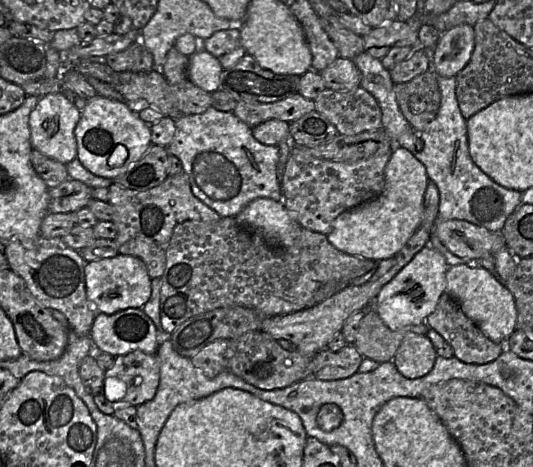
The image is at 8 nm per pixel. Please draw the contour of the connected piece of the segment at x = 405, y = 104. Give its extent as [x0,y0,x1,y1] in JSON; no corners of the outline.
[394,71,441,132]

